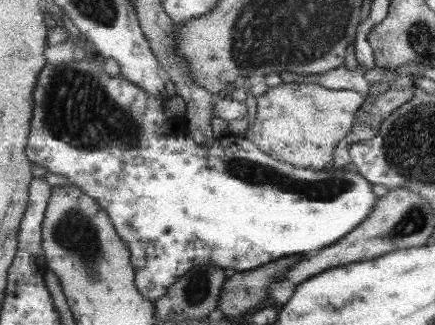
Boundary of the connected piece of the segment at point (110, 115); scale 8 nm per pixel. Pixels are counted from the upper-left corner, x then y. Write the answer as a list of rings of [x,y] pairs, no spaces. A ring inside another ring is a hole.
[[[93,59],[73,60],[72,62],[55,65],[48,62],[40,71],[36,88],[33,90],[32,131],[27,147],[29,161],[33,166],[45,167],[47,172],[67,178],[69,183],[79,187],[85,194],[93,197],[108,210],[113,226],[132,253],[132,264],[136,269],[136,284],[142,295],[155,302],[165,296],[168,289],[196,265],[215,265],[221,269],[233,269],[236,272],[248,272],[260,267],[261,264],[279,260],[295,253],[307,253],[324,248],[347,236],[353,229],[361,225],[372,209],[376,207],[377,197],[372,192],[373,185],[359,173],[341,168],[323,170],[297,169],[289,163],[276,161],[252,141],[240,135],[229,133],[223,138],[214,138],[208,144],[198,144],[190,137],[187,124],[173,116],[166,117],[163,112],[164,101],[141,89],[140,85],[129,81],[123,74],[110,77],[107,71]]]

